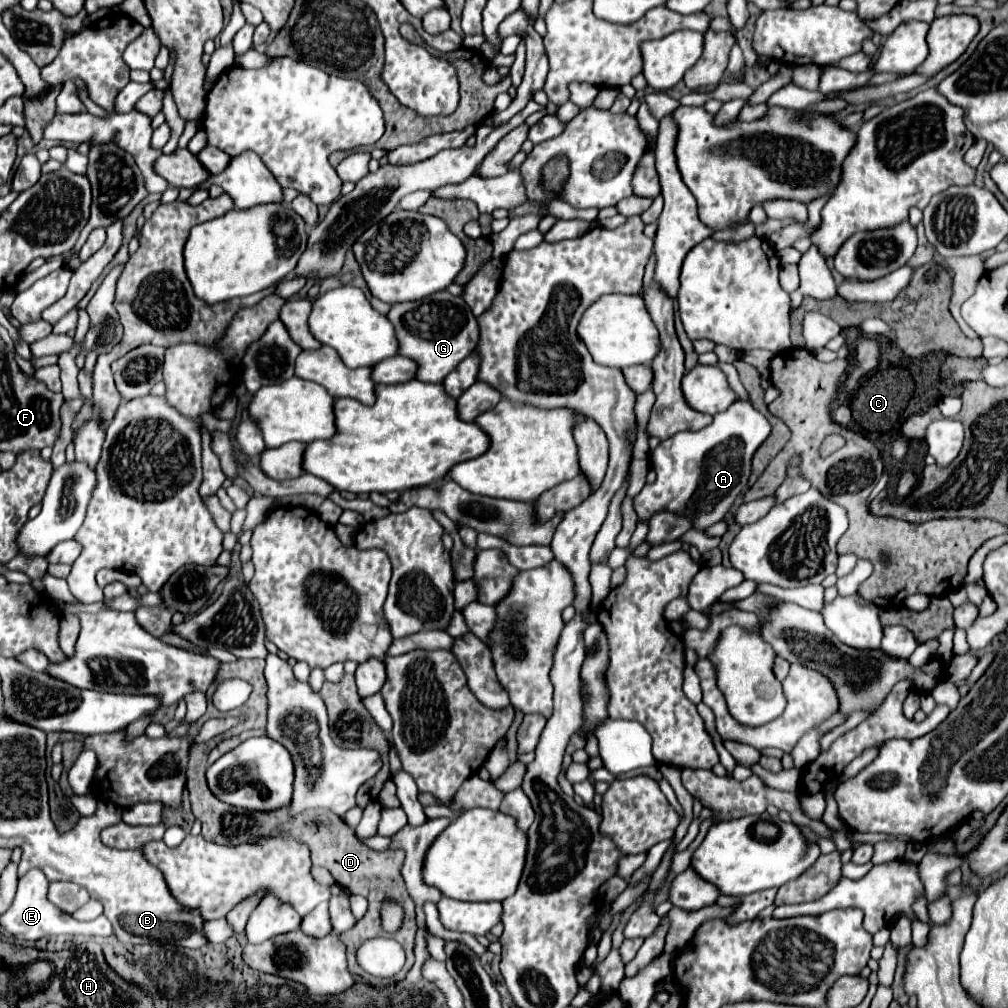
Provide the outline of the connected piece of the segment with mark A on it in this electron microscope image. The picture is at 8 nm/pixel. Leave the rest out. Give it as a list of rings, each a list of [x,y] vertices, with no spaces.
[[[737,399],[727,411],[717,413],[711,425],[695,433],[677,433],[661,441],[649,455],[657,479],[645,485],[633,499],[639,521],[651,521],[659,509],[691,517],[691,525],[695,525],[697,531],[705,531],[721,521],[731,511],[735,499],[747,489],[747,481],[753,473],[753,455],[769,433],[769,421],[755,411],[751,403],[741,403]]]

